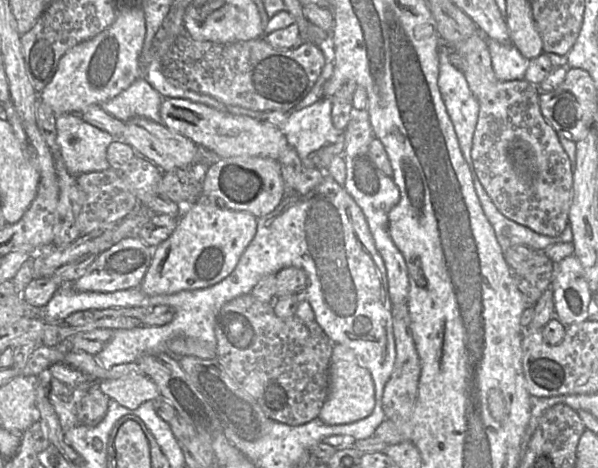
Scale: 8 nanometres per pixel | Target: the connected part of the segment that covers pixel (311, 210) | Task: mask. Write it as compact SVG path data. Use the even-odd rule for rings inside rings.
M324 175L323 181L307 194L288 194L282 202L268 215L257 219L256 234L242 253L234 270L220 282L202 289L182 290L173 294L147 295L139 287L114 292L81 292L73 288L72 282L63 281L48 303L43 306L43 316L36 318L60 319L76 311L88 309L108 309L113 307L148 307L167 305L174 309L173 319L157 326L139 326L130 329L116 329L105 347L94 357L105 369L119 364L136 362L143 355L169 353L168 343L175 337L193 337L207 343L216 350L215 320L221 307L240 295L248 294L253 287L265 276L277 274L287 267L297 267L307 273L309 284L305 290L306 300L309 301L315 314L315 321L334 344L349 347L356 355L361 366L371 374L375 388L375 405L372 413L358 421L328 425L318 417L312 421L285 427L295 432L313 432L322 434L323 441L331 435L351 436L355 440L367 439L374 435L376 428L386 419L382 396L384 387L389 380L395 363L396 348L392 323L392 303L388 293L387 272L381 255L376 249L366 218L354 199L331 176Z

